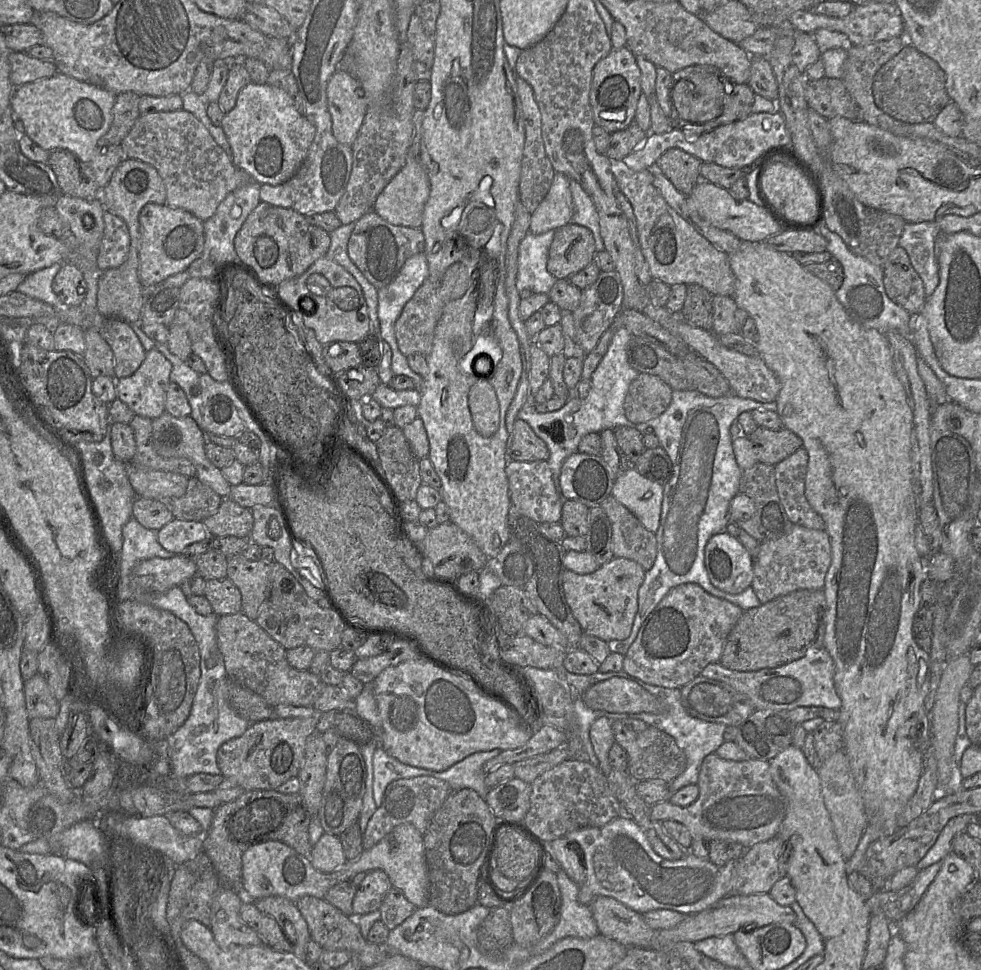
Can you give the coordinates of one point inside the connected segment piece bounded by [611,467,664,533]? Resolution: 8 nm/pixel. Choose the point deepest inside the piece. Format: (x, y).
(643, 497)

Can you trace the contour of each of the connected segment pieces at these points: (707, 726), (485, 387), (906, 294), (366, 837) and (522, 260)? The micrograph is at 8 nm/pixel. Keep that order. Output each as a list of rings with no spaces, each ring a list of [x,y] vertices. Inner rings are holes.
[[[563,665],[554,669],[539,669],[534,667],[514,667],[515,674],[526,684],[530,695],[529,713],[522,714],[538,725],[550,725],[563,730],[566,734],[577,735],[587,753],[587,761],[596,763],[596,755],[590,740],[590,728],[595,720],[600,717],[607,717],[611,720],[624,720],[628,718],[639,719],[647,725],[656,727],[671,735],[676,744],[685,753],[687,764],[685,770],[668,784],[671,794],[690,784],[697,784],[699,770],[703,759],[714,753],[725,741],[723,734],[727,725],[700,720],[691,716],[685,709],[680,688],[665,688],[643,682],[637,677],[631,676],[624,670],[618,672],[601,673],[596,672],[590,675],[579,675],[570,673]]]
[[[488,375],[477,376],[468,395],[474,427],[484,437],[495,434],[500,424],[499,401],[487,379]]]
[[[898,246],[889,254],[883,273],[888,296],[910,314],[922,312],[926,303],[924,284],[905,249]]]
[[[416,776],[392,781],[385,788],[380,805],[377,806],[362,833],[363,849],[372,848],[396,826],[403,823],[412,824],[424,835],[433,816],[451,793],[452,790],[447,782],[432,776]]]
[[[555,230],[542,234],[528,232],[521,241],[516,280],[519,293],[524,289],[530,289],[536,294],[548,294],[558,281],[547,270],[548,253],[554,234]]]

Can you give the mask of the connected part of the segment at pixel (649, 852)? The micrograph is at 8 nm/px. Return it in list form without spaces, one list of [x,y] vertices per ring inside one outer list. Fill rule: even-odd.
[[[621,815],[604,826],[571,831],[564,837],[576,843],[577,851],[584,858],[586,879],[578,893],[582,905],[590,905],[598,896],[605,896],[642,915],[658,909],[689,915],[701,912],[730,893],[736,860],[717,866],[690,851],[679,860],[667,860],[653,850],[644,831],[628,815]]]

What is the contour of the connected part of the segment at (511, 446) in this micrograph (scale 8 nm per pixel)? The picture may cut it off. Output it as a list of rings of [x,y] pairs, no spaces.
[[[517,418],[514,423],[514,431],[509,436],[508,441],[508,458],[515,461],[536,461],[548,460],[550,455],[549,448],[544,440],[542,440],[524,420]]]

